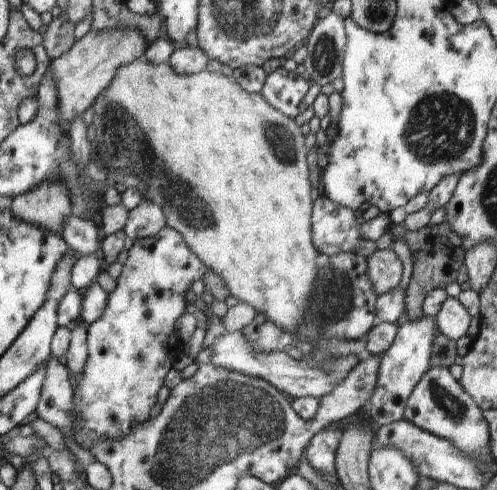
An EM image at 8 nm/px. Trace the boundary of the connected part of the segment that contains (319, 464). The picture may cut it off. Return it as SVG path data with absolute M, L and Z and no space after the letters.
M325 428L317 432L306 447L306 458L314 470L335 474L335 456L342 431Z

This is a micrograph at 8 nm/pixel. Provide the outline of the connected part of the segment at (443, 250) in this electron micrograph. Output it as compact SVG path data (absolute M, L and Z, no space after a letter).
M446 222L439 225L428 225L417 231L405 231L402 236L413 256L413 273L409 286L405 290L405 314L408 321L419 321L425 316L423 300L434 289L445 289L457 279L458 269L463 265L465 252L459 236L456 235Z

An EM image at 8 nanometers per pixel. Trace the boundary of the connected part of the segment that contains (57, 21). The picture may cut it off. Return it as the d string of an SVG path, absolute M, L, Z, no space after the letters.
M56 17L43 34L43 45L50 60L62 56L74 44L75 22L66 17Z

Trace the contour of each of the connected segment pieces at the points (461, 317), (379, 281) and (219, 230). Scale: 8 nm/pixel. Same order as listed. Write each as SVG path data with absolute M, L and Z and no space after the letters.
M449 296L441 304L435 316L437 330L446 338L457 341L462 336L473 333L470 328L471 316L456 296Z
M376 249L367 257L367 275L377 295L393 291L402 280L402 263L392 249Z
M144 58L118 67L112 84L106 87L93 102L92 114L94 139L91 142L91 160L105 169L107 184L122 189L139 189L146 200L162 208L166 225L179 232L188 248L207 268L223 278L228 294L235 296L239 302L251 304L258 313L262 313L266 319L270 319L281 329L291 331L296 328L305 315L305 304L310 291L313 292L313 284L319 269L316 266L316 256L320 253L314 248L311 239L313 202L310 198L311 182L306 160L308 151L304 146L305 137L300 132L300 127L294 123L294 119L284 116L270 106L261 92L250 94L242 90L232 75L226 76L208 69L191 75L178 74L173 71L169 63L154 64Z

